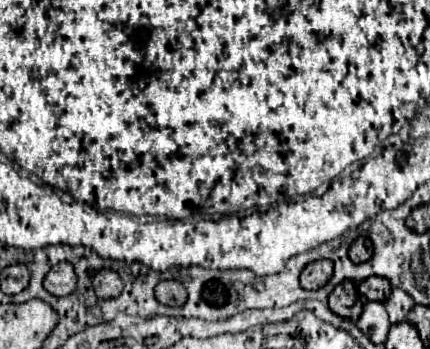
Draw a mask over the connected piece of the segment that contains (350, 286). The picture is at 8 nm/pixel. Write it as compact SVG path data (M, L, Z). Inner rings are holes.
M344 280L340 286L336 286L328 296L328 306L340 318L348 318L350 322L356 322L362 312L362 300L354 282Z

